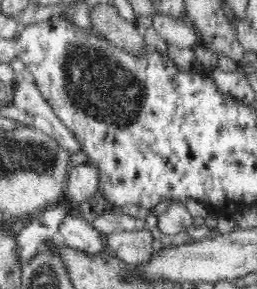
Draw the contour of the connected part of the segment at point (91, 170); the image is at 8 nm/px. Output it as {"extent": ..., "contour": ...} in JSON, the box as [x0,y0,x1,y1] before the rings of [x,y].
{"extent":[67,161,99,203],"contour":[[[91,161],[77,166],[69,166],[67,193],[72,202],[85,203],[91,201],[96,191],[96,184],[99,183],[98,169]]]}

